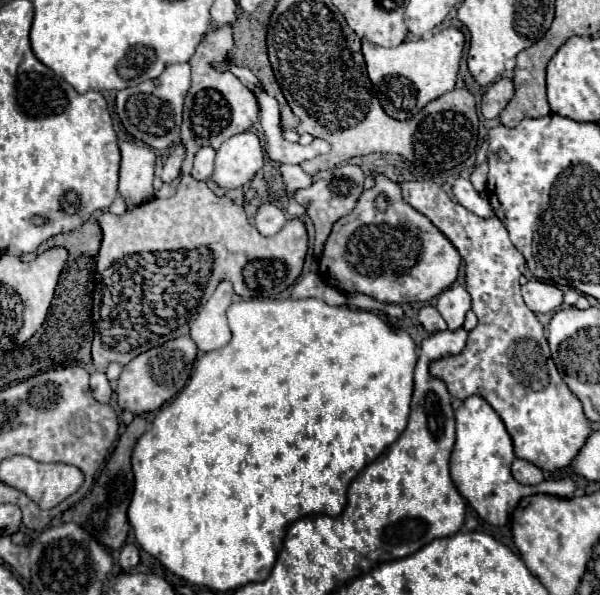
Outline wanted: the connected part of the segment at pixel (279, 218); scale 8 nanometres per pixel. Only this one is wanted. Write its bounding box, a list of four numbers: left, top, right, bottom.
[255,202,287,236]

